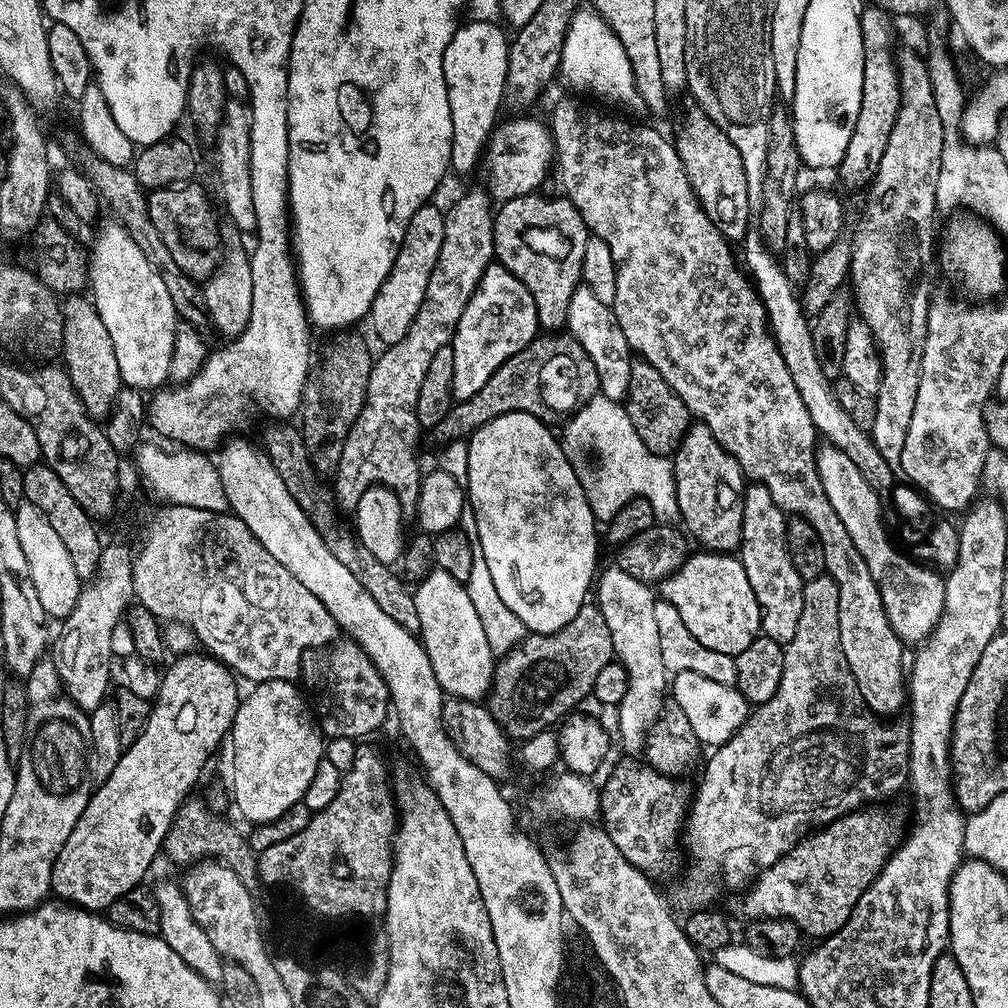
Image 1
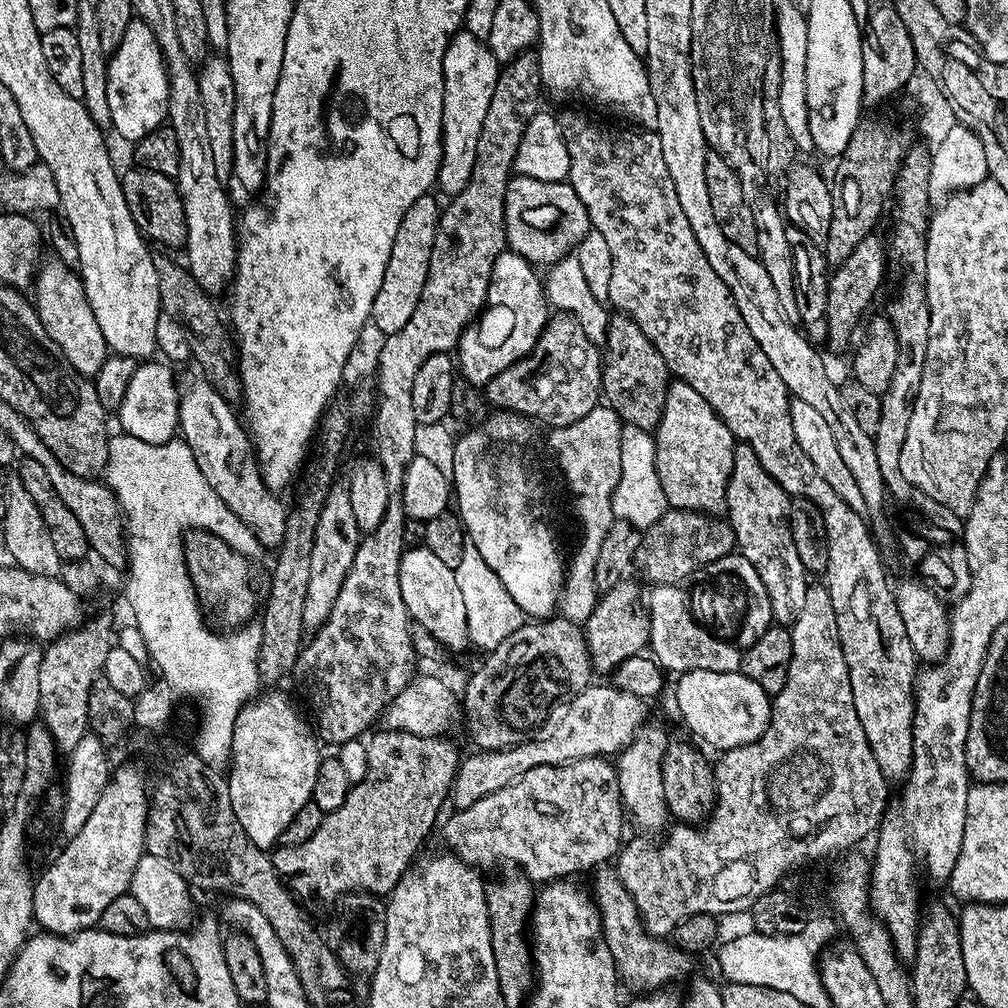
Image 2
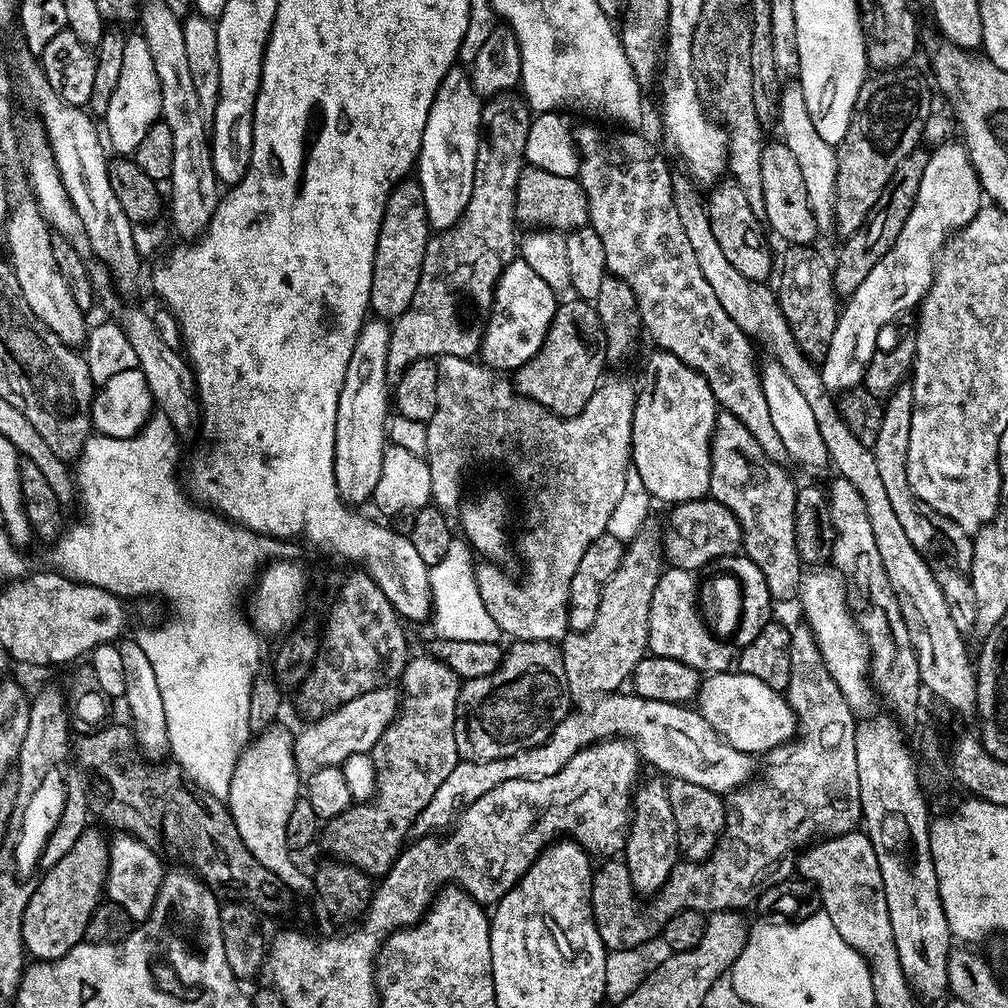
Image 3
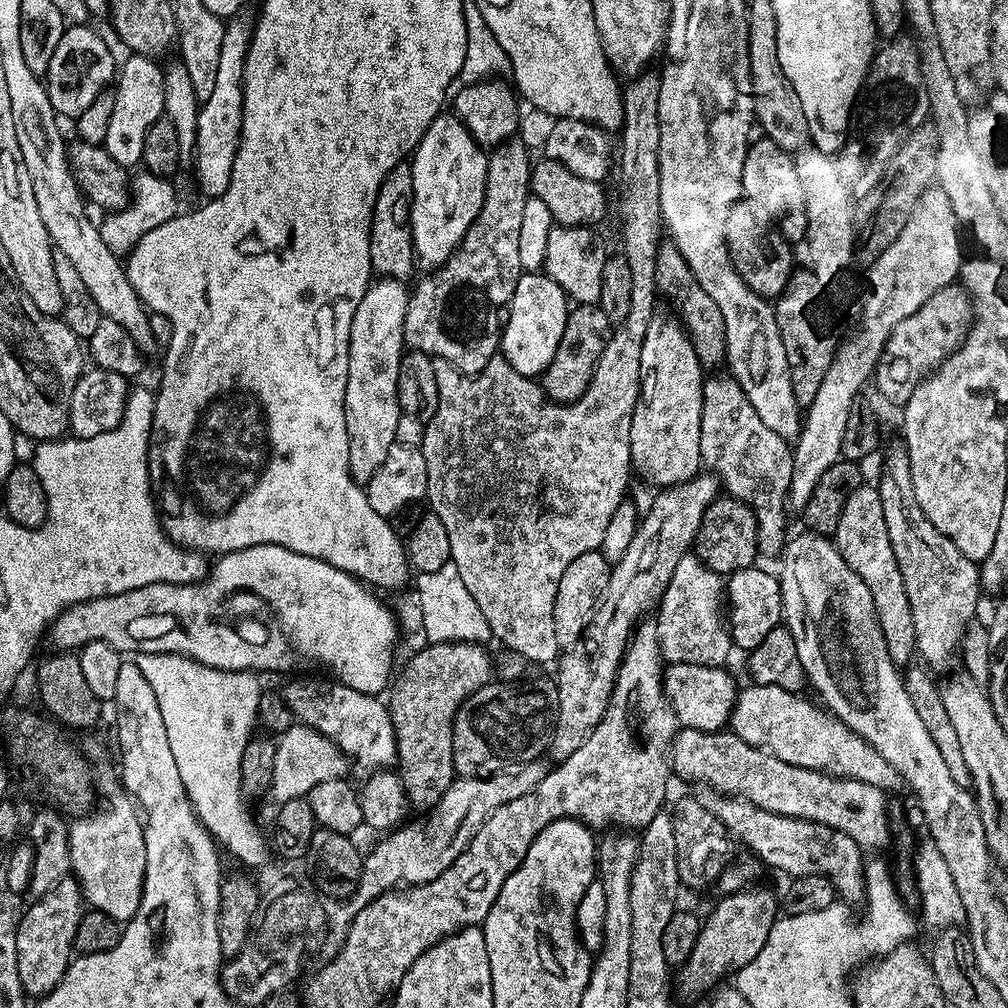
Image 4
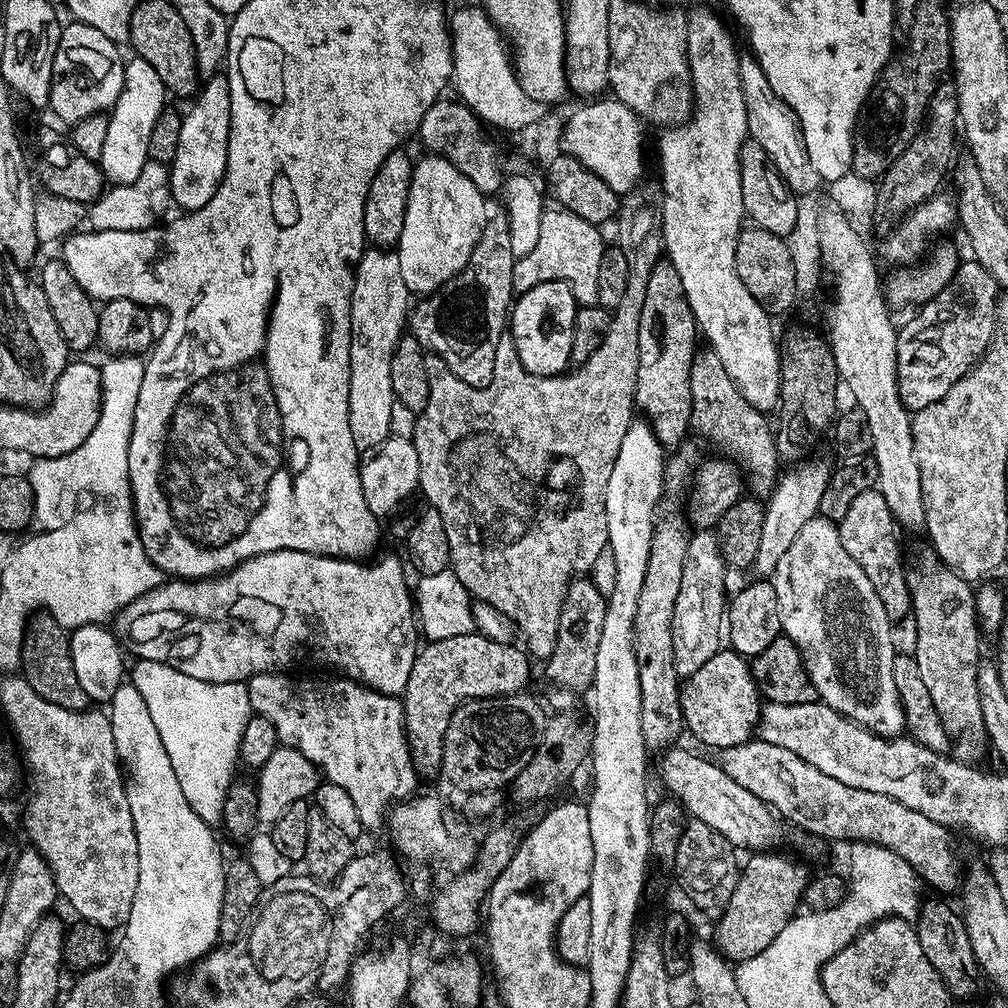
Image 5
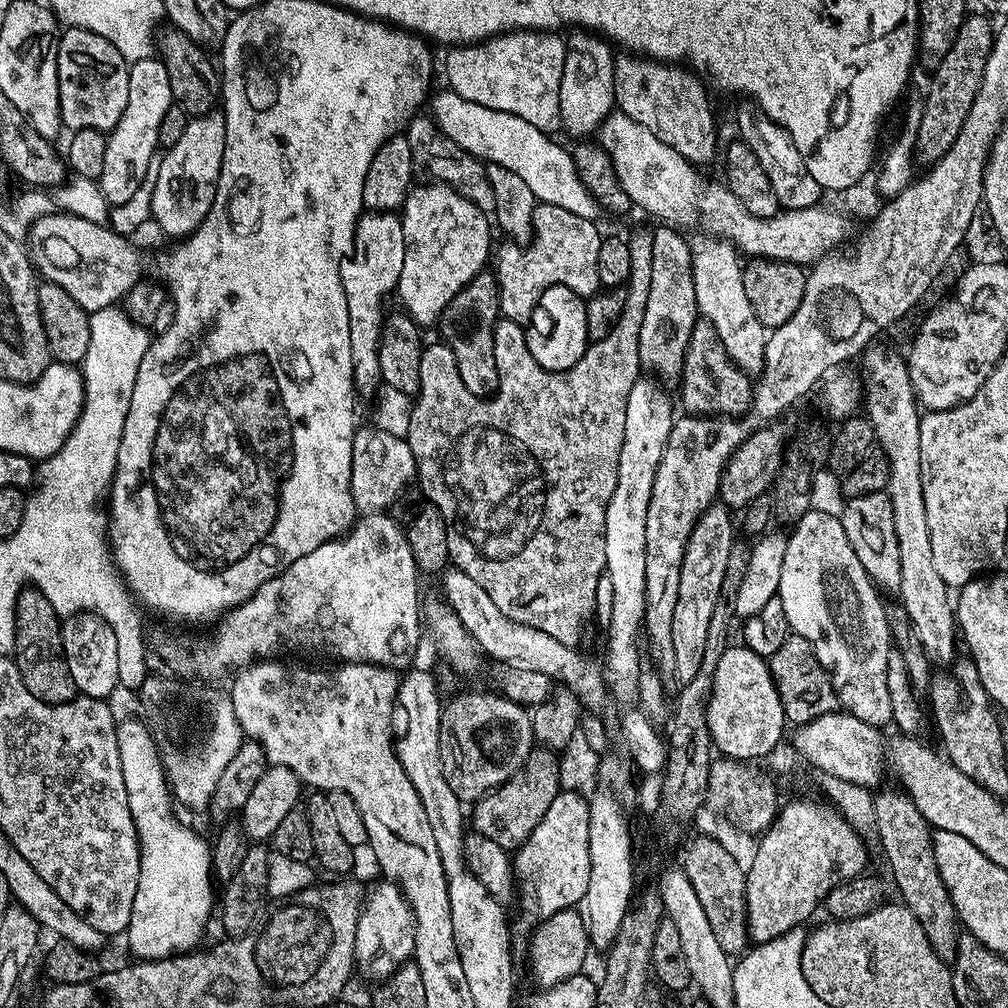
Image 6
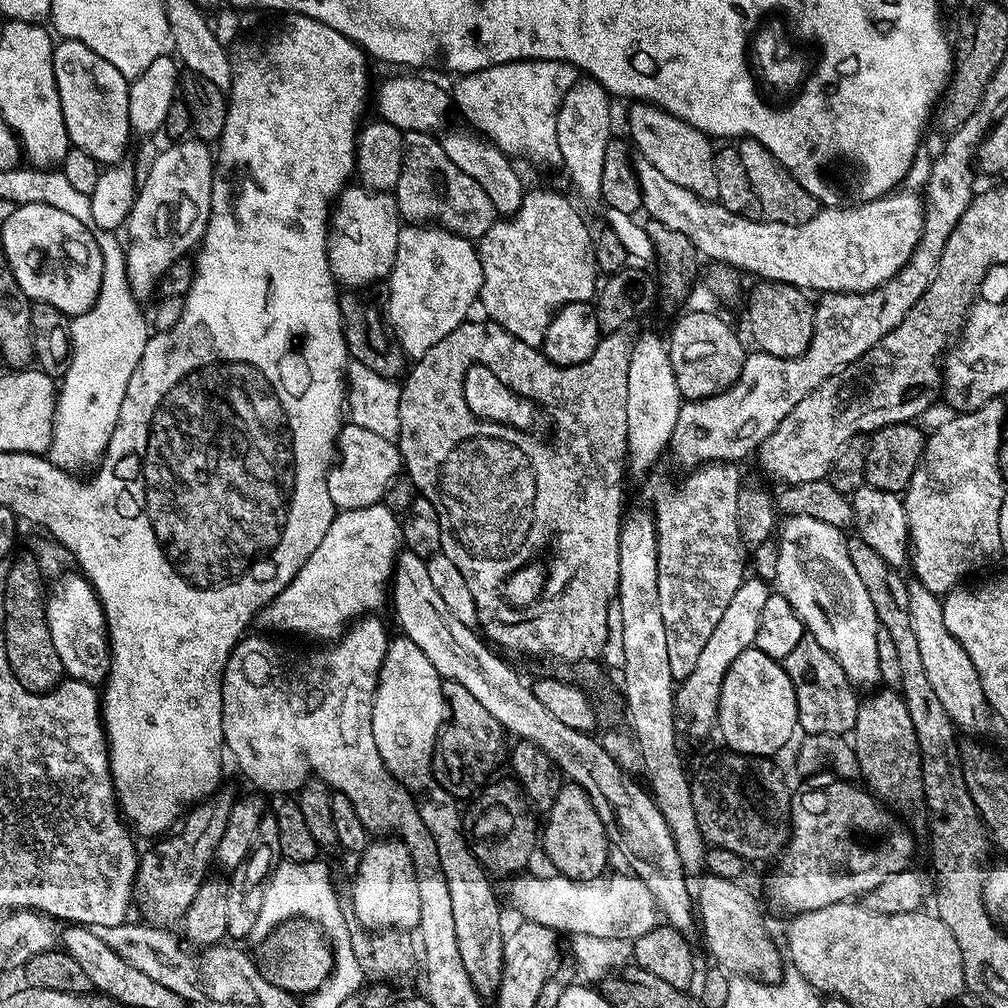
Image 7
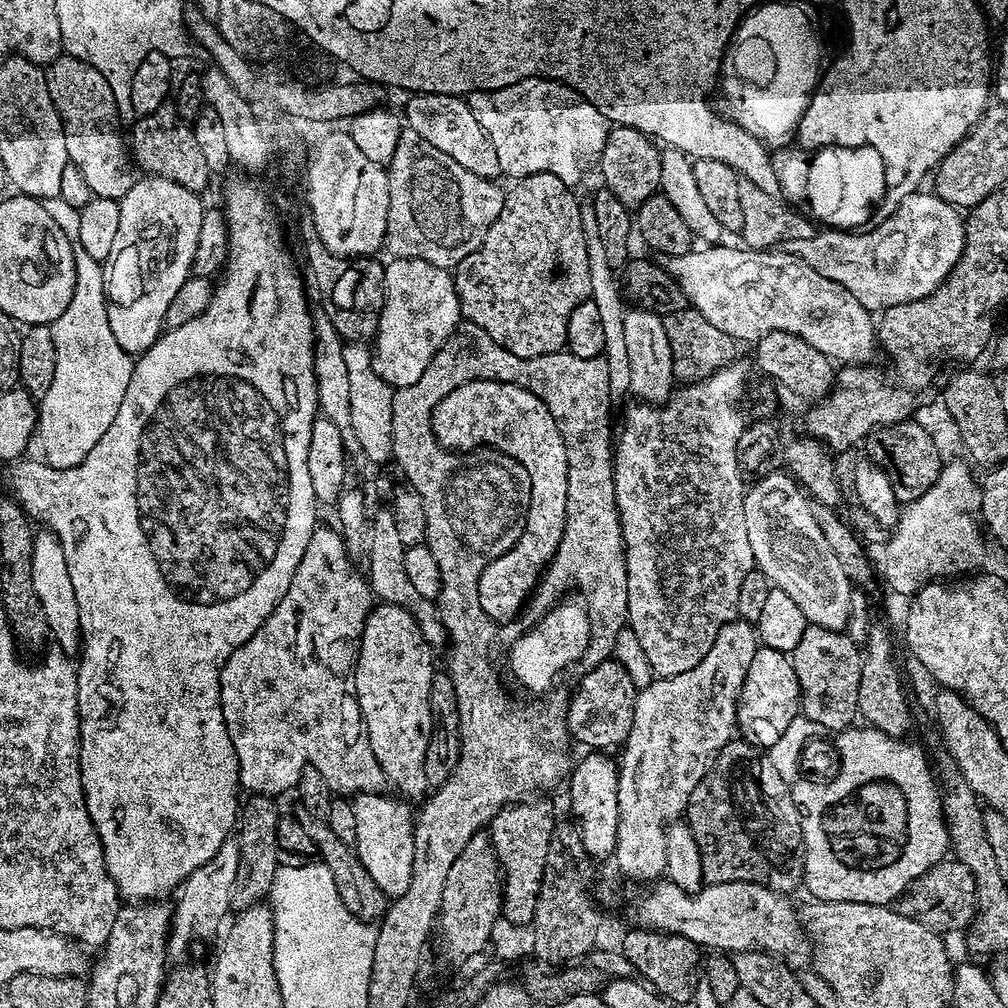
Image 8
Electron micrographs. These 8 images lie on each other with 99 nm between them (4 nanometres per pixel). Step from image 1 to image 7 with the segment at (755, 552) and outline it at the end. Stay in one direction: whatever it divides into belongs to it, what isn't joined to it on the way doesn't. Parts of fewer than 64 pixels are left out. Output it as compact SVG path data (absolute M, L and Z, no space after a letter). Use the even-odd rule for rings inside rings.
M688 312L680 317L672 328L672 333L667 333L666 343L670 366L674 370L674 382L678 382L678 390L684 400L701 400L724 392L742 374L742 366L746 355L746 347L736 337L736 332L720 316L712 312Z

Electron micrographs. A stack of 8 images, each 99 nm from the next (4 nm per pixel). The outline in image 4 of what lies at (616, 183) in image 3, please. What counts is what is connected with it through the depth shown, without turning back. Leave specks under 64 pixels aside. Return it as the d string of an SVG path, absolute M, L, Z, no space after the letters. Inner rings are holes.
M670 242L661 243L660 252L656 255L656 286L663 295L665 292L676 303L675 311L692 340L701 365L709 366L708 364L714 363L715 360L723 361L725 355L722 314L710 294L706 294L706 290L702 290L700 285L693 281L682 254Z

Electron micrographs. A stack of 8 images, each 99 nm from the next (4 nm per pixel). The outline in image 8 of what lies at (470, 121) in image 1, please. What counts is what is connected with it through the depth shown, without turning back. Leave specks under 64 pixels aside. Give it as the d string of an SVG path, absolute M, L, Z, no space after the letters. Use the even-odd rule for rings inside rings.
M392 258L384 270L384 309L374 337L373 370L393 389L405 388L426 370L434 354L461 323L460 299L453 273L426 260Z

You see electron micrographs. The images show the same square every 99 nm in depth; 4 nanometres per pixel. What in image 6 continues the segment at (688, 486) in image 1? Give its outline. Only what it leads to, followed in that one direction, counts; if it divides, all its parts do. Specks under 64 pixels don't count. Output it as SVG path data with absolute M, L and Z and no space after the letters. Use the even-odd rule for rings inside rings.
M672 226L657 227L652 233L652 257L650 258L650 294L646 298L646 315L642 318L642 334L640 335L640 363L645 369L653 368L655 375L661 381L672 382L679 381L682 370L684 369L684 359L686 358L686 346L690 342L690 334L694 330L698 319L698 309L696 307L696 295L694 294L694 270L692 269L692 245L689 237L683 236L683 231L677 230Z

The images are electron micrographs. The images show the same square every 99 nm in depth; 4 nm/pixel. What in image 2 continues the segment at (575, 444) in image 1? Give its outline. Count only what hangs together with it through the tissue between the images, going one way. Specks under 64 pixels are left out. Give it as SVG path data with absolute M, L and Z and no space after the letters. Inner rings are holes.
M625 425L621 429L620 445L622 464L618 486L611 496L612 515L615 519L624 520L643 532L669 509L668 499L657 476L655 439L647 429Z

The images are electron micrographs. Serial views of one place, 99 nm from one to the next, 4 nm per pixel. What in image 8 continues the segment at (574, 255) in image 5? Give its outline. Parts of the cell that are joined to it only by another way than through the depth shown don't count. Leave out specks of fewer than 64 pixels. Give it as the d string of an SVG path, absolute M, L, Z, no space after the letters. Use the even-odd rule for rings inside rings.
M539 172L533 176L517 179L512 189L507 189L504 205L498 218L490 226L486 238L479 250L473 256L467 256L460 261L454 272L456 293L460 299L460 314L467 323L476 324L496 344L500 344L510 354L523 360L535 356L545 356L546 348L536 346L538 334L546 334L546 324L556 324L554 328L562 328L562 342L568 343L568 320L560 318L566 312L573 312L576 307L576 296L589 299L591 286L586 286L587 260L582 260L582 254L572 254L564 250L572 240L583 238L582 222L579 221L580 205L577 198L572 197L573 189L562 182L554 174Z

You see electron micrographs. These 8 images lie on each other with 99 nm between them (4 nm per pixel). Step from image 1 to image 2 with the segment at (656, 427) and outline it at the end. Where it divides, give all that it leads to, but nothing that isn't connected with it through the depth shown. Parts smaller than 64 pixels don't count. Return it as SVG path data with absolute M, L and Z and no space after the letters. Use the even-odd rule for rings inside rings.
M623 314L609 315L603 347L600 386L607 407L613 408L625 425L655 429L662 418L670 383L670 373L662 354L658 354L654 342L642 334L639 326Z

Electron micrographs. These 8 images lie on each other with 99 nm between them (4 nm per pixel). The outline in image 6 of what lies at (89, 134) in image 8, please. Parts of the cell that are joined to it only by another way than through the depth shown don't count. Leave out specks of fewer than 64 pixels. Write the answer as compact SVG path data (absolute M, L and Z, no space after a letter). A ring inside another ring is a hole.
M67 27L56 55L61 125L69 131L94 129L109 132L121 120L129 98L129 64L106 39L92 31Z

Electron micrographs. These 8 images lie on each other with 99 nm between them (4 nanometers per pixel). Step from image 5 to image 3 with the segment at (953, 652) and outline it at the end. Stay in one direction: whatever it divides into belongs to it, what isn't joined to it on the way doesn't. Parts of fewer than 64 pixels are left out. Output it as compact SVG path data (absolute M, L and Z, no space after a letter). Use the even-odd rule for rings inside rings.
M911 383L898 385L895 392L883 401L883 405L882 430L878 430L878 438L871 450L874 454L874 462L878 462L878 475L882 477L882 487L886 489L886 495L890 498L890 507L894 509L898 523L902 526L902 530L906 530L906 538L910 538L916 549L925 554L931 553L930 550L935 544L949 544L958 563L964 566L971 565L972 540L969 533L964 532L954 522L950 522L950 518L926 506L926 502L922 502L914 494L908 481L906 450L910 450L910 418L914 406Z

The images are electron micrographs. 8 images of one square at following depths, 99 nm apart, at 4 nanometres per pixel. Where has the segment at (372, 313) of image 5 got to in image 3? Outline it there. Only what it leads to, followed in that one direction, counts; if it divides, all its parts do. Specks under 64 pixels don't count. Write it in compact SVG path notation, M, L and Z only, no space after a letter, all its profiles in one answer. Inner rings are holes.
M372 318L360 325L360 336L350 354L350 366L338 398L334 478L340 497L349 506L367 505L378 486L378 478L382 478L386 429L390 421L388 343L391 337L389 325L383 319Z

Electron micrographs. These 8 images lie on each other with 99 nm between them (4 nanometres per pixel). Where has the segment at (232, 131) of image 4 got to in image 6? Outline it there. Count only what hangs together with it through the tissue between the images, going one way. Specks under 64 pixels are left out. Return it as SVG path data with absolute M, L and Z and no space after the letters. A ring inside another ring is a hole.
M223 111L189 119L186 134L173 148L164 152L158 180L154 185L151 219L158 222L168 238L183 238L206 218L214 202L222 154L226 150L226 126ZM176 236L176 237L174 237Z

